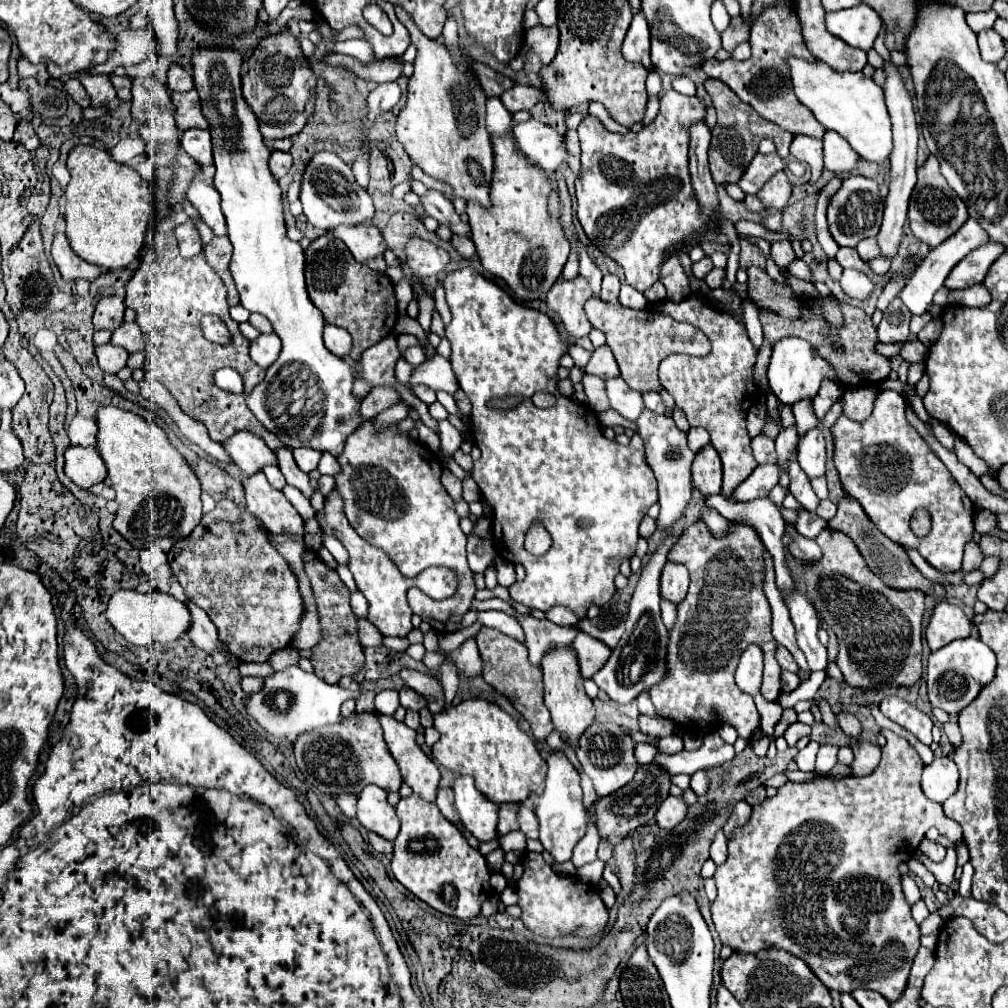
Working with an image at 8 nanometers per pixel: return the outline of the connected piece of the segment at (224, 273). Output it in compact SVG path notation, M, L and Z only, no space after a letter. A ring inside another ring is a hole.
M213 236L213 240L203 246L203 256L205 256L207 264L225 282L227 304L229 306L237 306L239 304L239 292L237 292L233 276L229 272L229 260L231 260L231 242L229 242L229 236Z

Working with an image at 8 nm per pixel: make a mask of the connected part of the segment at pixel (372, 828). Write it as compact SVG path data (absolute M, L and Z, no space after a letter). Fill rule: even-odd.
M365 786L357 802L357 820L369 832L375 832L387 840L395 840L399 834L399 822L395 808L387 804L387 792L379 786Z

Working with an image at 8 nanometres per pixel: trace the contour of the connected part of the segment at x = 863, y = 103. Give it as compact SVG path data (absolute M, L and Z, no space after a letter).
M789 58L795 96L827 128L839 132L851 148L869 162L885 162L891 156L891 120L883 100L881 86L861 72L837 72L823 62L809 64L801 58Z

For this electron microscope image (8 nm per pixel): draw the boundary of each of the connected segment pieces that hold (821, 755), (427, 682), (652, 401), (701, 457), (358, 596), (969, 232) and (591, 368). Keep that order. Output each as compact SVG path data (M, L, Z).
M821 745L816 757L816 768L820 774L828 773L837 763L837 753L839 747L831 745Z
M409 670L401 672L399 676L409 688L413 688L417 694L421 694L427 700L427 708L433 714L443 710L443 688L437 678L421 674L421 672L409 672Z
M643 392L643 402L645 402L647 410L651 410L655 414L665 414L665 406L657 392Z
M709 444L695 456L693 484L703 496L713 496L713 494L721 494L721 478L723 478L723 470L721 470L719 454Z
M359 590L351 592L351 608L353 608L355 616L359 616L359 618L367 616L367 600Z
M969 218L951 238L947 238L941 246L933 248L933 250L927 254L927 258L915 268L911 280L907 280L905 290L899 294L899 298L903 300L903 304L911 310L911 314L915 314L915 316L925 314L927 308L929 308L929 304L933 302L933 294L935 294L939 288L943 288L943 282L945 282L947 274L955 268L955 264L959 264L971 250L975 250L977 246L985 244L987 240L989 240L989 234L981 228L981 224L975 222L973 218Z
M599 346L599 348L593 350L591 360L589 360L585 372L587 374L595 374L595 376L599 376L603 380L609 380L609 378L619 376L619 366L617 366L615 356L609 350L609 346Z

